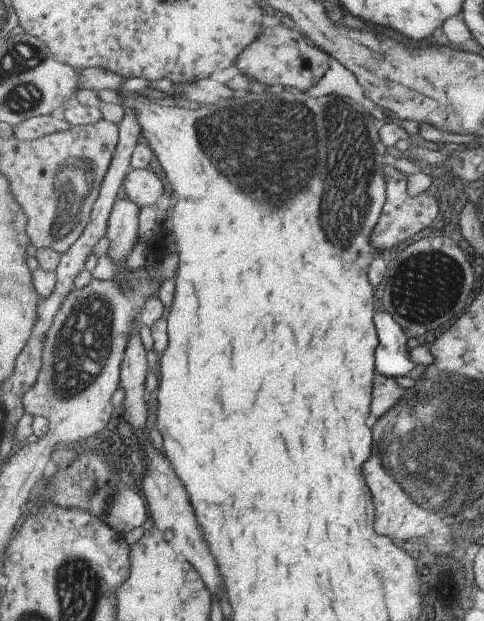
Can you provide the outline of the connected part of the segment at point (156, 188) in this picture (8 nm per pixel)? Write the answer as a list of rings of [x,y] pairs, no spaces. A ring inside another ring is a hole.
[[[134,169],[125,178],[123,189],[126,197],[134,204],[147,208],[166,201],[169,194],[165,189],[166,181],[161,180],[155,172],[146,169]]]

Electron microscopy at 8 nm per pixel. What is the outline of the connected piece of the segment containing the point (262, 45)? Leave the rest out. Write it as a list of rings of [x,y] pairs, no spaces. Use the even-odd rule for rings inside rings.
[[[278,24],[261,28],[259,38],[239,54],[235,66],[241,70],[241,75],[245,74],[247,79],[260,84],[283,84],[291,89],[313,90],[313,86],[319,84],[323,74],[329,70],[329,55],[309,44],[297,27],[287,28]]]

